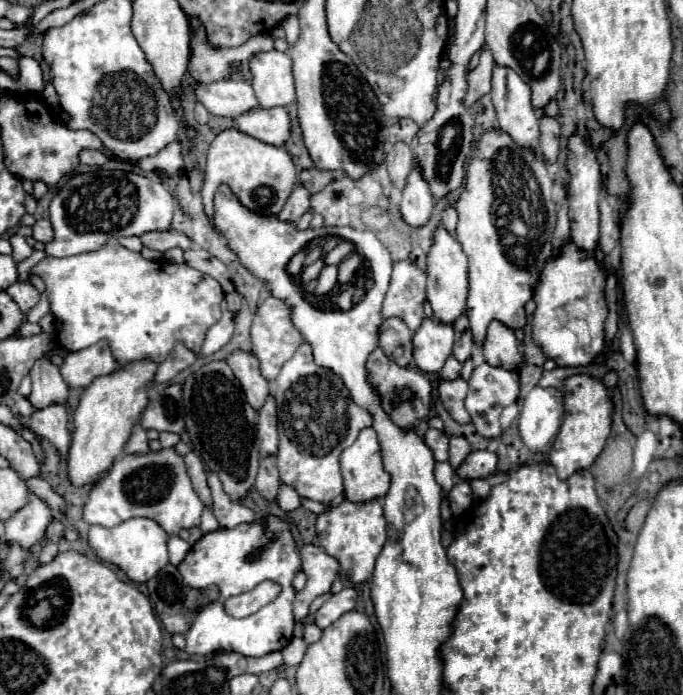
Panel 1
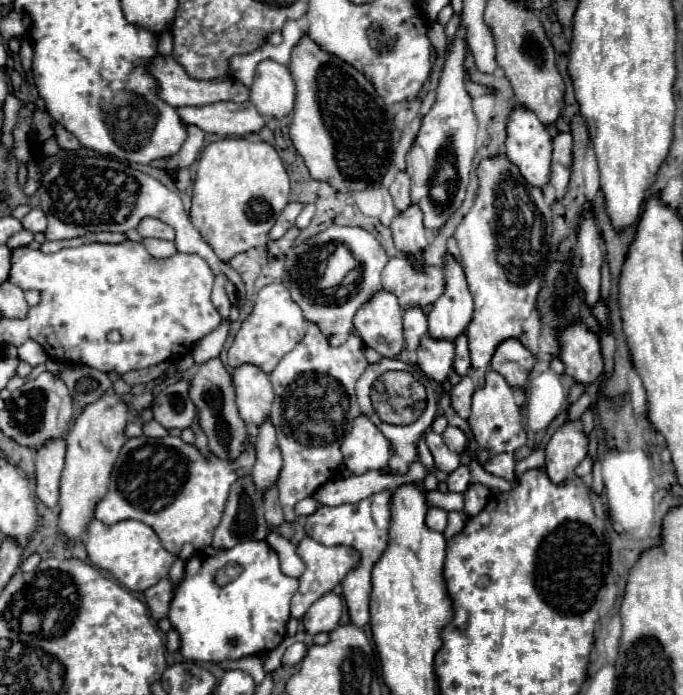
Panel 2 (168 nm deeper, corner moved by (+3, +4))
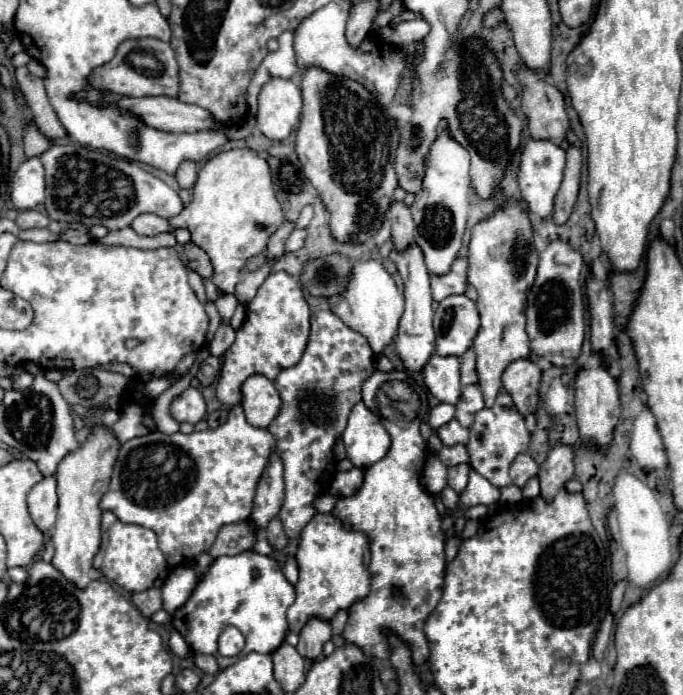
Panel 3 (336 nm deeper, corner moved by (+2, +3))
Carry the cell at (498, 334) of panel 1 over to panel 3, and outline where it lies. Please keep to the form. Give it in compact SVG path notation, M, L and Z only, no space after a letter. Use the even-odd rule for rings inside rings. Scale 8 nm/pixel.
M519 359L517 363L511 363L503 375L503 387L511 395L521 415L537 411L539 383L541 383L541 369L529 359Z

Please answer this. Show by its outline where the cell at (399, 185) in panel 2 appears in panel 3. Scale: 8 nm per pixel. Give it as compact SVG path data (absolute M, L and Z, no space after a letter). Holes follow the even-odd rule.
M393 203L389 209L389 215L385 215L391 221L391 239L395 245L395 251L407 251L415 239L415 227L413 227L413 217L411 211L405 207L405 203Z

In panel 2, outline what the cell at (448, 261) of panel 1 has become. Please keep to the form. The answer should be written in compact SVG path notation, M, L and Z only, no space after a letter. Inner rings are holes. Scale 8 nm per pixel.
M444 254L442 268L446 288L432 304L432 310L428 314L428 332L436 340L454 340L466 330L472 320L472 296L462 264L452 254Z

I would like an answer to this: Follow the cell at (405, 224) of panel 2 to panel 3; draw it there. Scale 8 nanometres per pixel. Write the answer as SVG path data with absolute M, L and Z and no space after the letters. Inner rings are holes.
M417 245L409 247L405 255L397 255L397 251L391 251L389 259L397 263L397 271L405 281L405 313L399 321L399 329L395 335L395 353L403 361L407 371L423 371L429 357L435 353L435 331L433 331L433 297L429 289L431 275L425 271L425 261L421 259L421 251L417 251Z

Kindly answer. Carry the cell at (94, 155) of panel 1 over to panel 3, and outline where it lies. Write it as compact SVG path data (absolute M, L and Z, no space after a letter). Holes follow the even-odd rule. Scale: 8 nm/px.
M17 67L15 77L17 77L17 83L19 83L25 99L27 99L30 115L35 119L39 131L49 139L65 137L65 129L49 103L44 81L31 75L27 71L27 67Z

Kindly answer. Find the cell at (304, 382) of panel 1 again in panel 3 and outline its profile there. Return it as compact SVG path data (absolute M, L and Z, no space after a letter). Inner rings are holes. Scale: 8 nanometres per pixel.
M313 311L311 335L301 361L291 369L281 371L275 379L283 407L267 427L277 439L275 451L285 467L285 503L279 519L287 537L299 537L301 529L317 513L313 501L327 491L335 475L335 439L343 433L353 403L361 401L361 385L373 371L375 353L367 345L367 339L347 327L333 311Z

